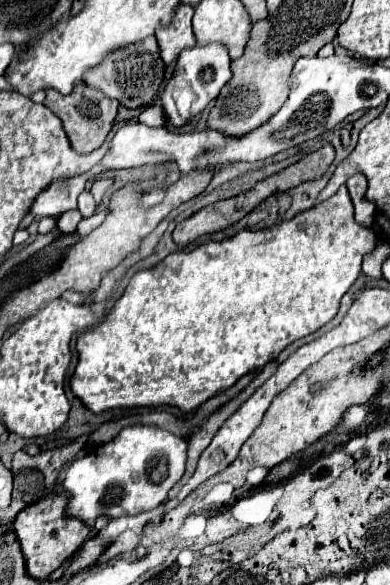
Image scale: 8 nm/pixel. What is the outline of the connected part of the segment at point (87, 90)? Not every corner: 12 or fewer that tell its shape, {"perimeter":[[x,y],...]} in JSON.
{"perimeter":[[88,85],[70,95],[48,89],[44,105],[70,145],[90,153],[104,143],[120,107]]}

